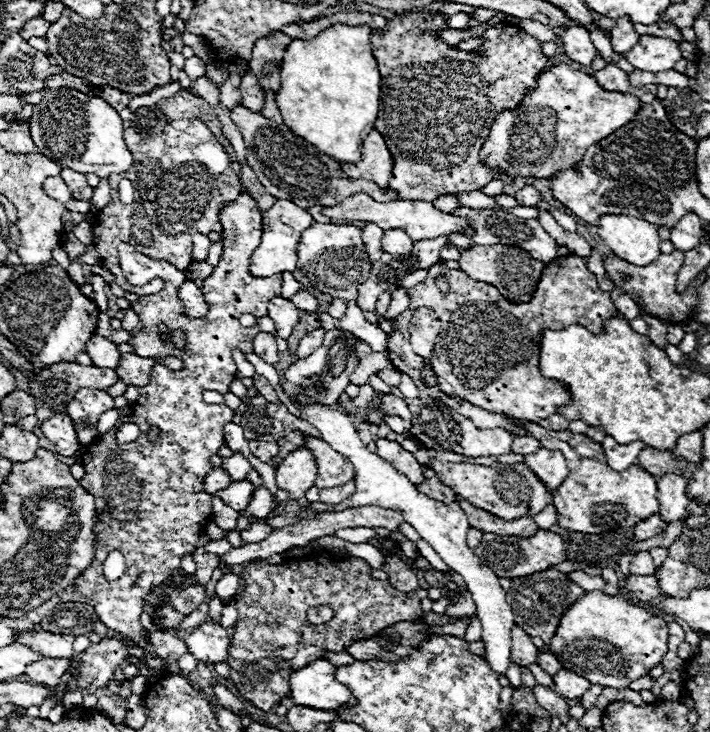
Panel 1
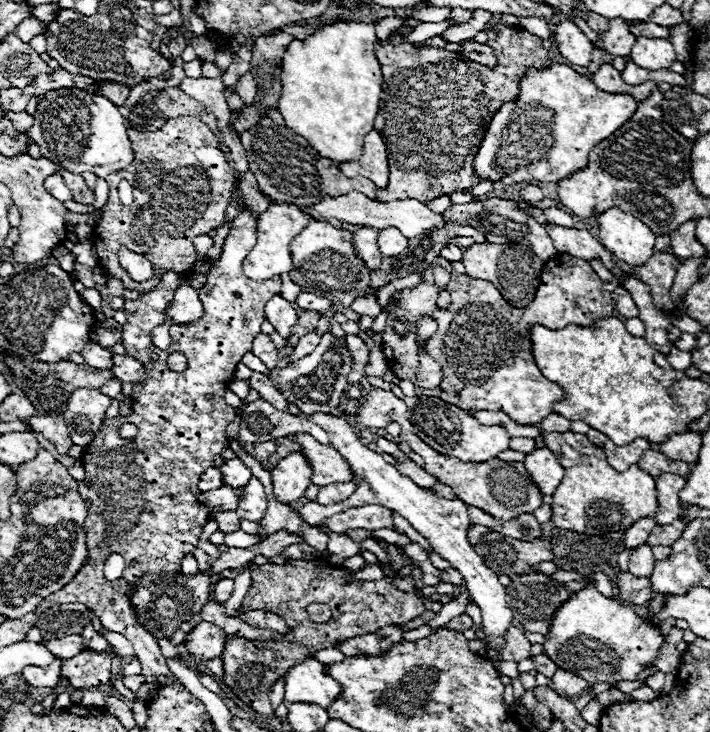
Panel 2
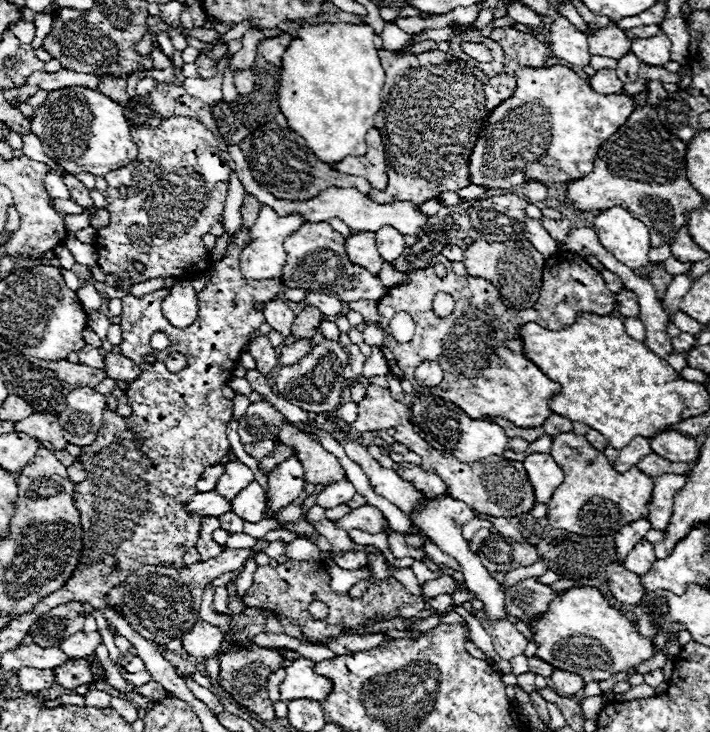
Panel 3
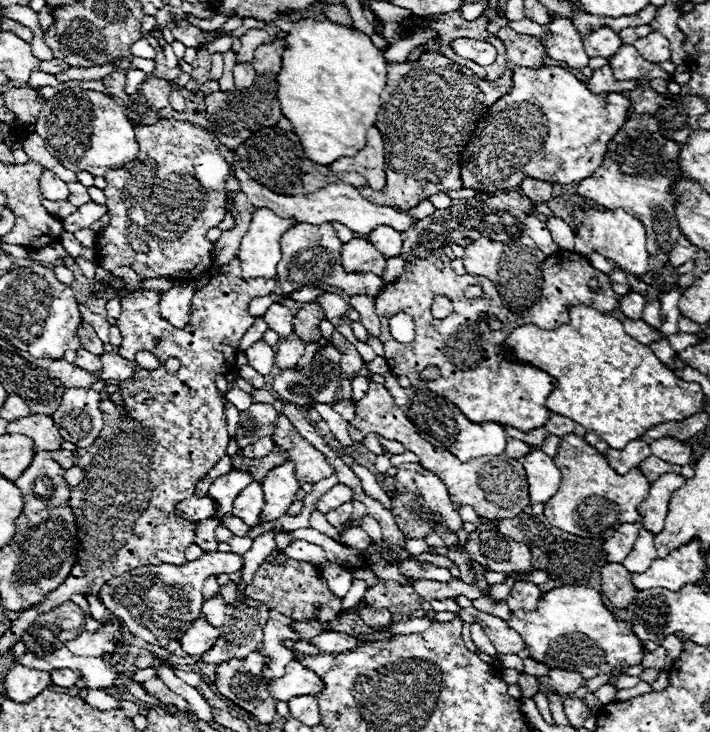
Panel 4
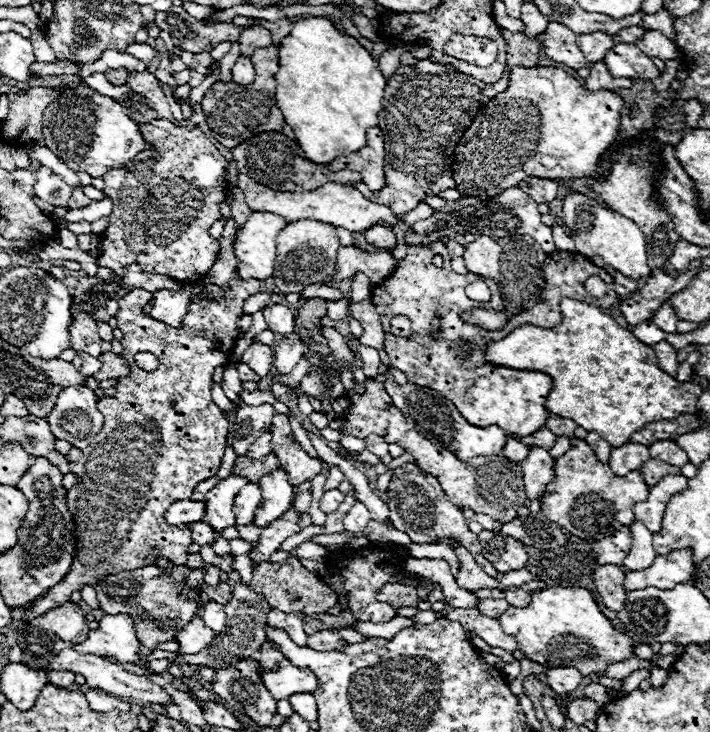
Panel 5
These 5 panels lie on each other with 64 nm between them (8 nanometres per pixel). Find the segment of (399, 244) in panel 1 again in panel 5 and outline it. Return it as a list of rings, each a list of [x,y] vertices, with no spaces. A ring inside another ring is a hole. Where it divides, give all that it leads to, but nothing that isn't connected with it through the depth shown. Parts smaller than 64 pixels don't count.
[[[372,226],[368,232],[366,232],[366,242],[378,250],[386,250],[386,252],[394,252],[396,248],[396,234],[386,228],[386,226]]]

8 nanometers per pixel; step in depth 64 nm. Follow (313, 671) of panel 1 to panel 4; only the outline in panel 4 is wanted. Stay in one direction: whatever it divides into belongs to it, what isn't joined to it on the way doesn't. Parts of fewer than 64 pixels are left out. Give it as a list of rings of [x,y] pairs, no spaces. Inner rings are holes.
[[[292,660],[280,680],[268,682],[268,690],[276,700],[288,702],[294,696],[318,696],[324,690],[324,682],[298,660]]]

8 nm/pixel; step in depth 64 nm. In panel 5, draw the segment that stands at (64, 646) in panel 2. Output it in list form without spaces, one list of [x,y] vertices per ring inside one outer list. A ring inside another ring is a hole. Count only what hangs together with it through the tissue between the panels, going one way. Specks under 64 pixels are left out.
[[[124,614],[104,616],[100,620],[98,630],[88,632],[88,638],[76,646],[76,652],[96,654],[96,656],[112,656],[118,662],[134,662],[140,664],[140,640],[134,634],[132,620]]]

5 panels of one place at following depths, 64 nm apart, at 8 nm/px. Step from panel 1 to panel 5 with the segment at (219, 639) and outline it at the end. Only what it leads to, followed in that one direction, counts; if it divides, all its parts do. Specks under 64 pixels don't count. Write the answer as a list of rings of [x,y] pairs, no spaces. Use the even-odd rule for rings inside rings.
[[[200,616],[192,618],[192,622],[180,634],[176,634],[176,642],[180,644],[182,654],[198,654],[214,638],[216,638],[216,632],[210,630]]]

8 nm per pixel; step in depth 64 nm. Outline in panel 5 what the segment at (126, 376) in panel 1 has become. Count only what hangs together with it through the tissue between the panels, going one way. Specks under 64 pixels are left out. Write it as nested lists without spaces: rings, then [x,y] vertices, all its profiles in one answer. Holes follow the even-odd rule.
[[[104,352],[102,356],[98,356],[102,362],[102,368],[94,374],[94,380],[102,382],[102,380],[118,380],[130,374],[130,364],[124,362],[124,358],[120,358],[114,352]]]

